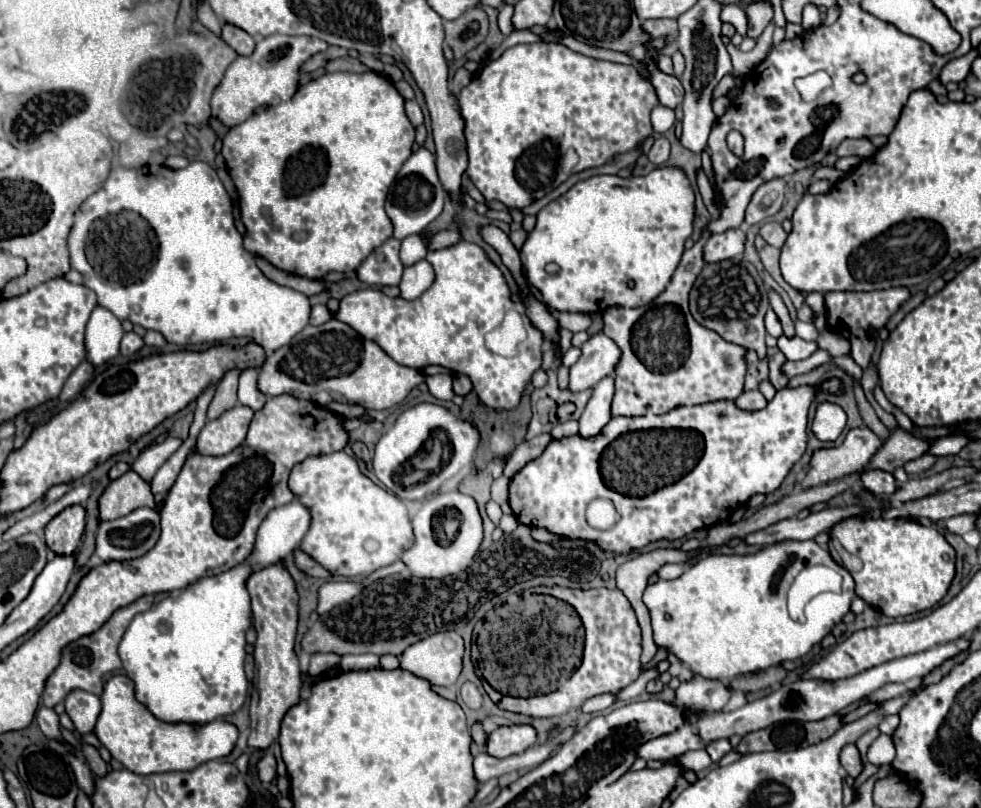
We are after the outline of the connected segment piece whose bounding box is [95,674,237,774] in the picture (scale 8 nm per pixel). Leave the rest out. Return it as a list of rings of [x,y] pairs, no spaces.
[[[115,674],[105,682],[101,704],[103,708],[95,724],[95,736],[115,760],[135,774],[193,770],[207,760],[227,756],[237,742],[237,728],[223,720],[199,726],[199,730],[189,724],[167,724],[157,720],[135,700],[133,682],[125,674]]]

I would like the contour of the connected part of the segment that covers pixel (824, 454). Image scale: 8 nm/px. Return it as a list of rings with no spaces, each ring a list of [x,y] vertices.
[[[867,426],[851,428],[843,444],[833,448],[819,448],[811,456],[807,474],[801,480],[803,488],[827,484],[859,472],[867,466],[871,456],[879,450],[881,438]]]

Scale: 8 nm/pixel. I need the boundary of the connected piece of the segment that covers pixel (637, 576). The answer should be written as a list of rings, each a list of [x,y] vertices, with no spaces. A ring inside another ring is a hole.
[[[653,550],[653,552],[647,552],[647,554],[637,554],[637,556],[633,556],[631,560],[623,562],[617,568],[617,574],[615,574],[617,588],[631,602],[631,606],[633,606],[633,610],[637,614],[641,632],[643,632],[641,664],[647,664],[657,652],[657,646],[653,642],[653,630],[651,630],[651,622],[649,622],[649,612],[647,612],[645,604],[641,602],[641,594],[643,594],[643,590],[647,586],[649,576],[655,574],[665,562],[679,562],[681,564],[681,562],[687,560],[687,556],[689,554],[681,552],[681,550]]]

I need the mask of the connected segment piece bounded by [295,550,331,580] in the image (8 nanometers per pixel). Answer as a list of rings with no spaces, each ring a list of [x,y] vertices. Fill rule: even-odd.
[[[295,550],[295,562],[309,576],[317,576],[317,578],[325,578],[325,580],[331,578],[331,572],[323,570],[323,566],[319,566],[319,562],[315,562],[309,554],[303,554],[303,550]]]

